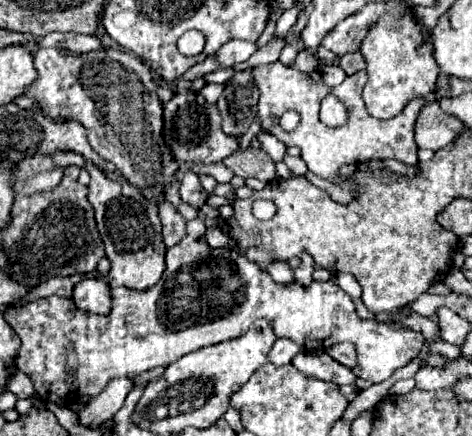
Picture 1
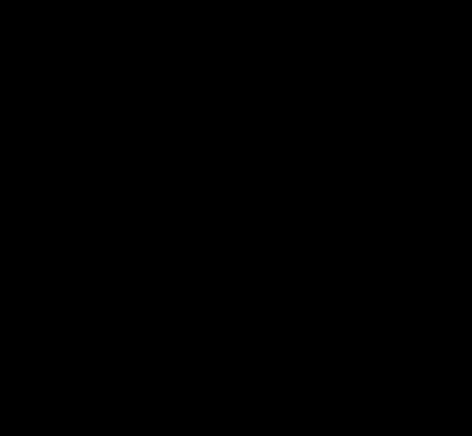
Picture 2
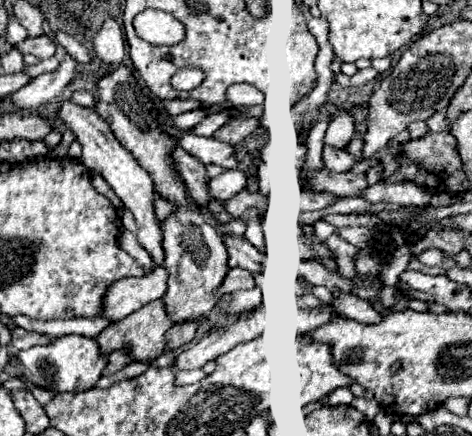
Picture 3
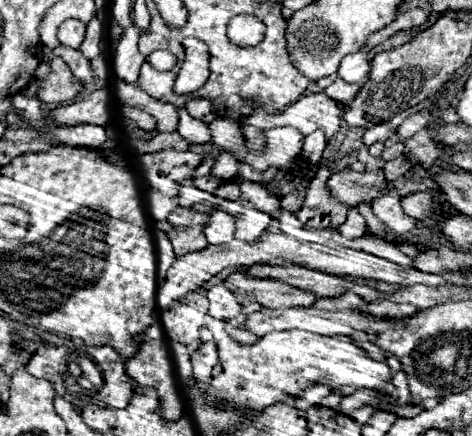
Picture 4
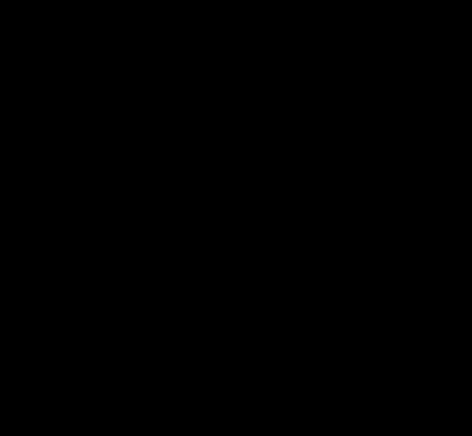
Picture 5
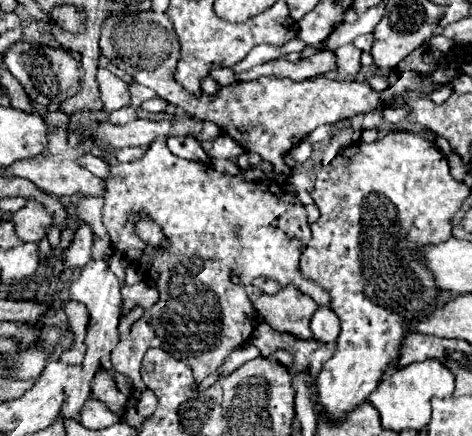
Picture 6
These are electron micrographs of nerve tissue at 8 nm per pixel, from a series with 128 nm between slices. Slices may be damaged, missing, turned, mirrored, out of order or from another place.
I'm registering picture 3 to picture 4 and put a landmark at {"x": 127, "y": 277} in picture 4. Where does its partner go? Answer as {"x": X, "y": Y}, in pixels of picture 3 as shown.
{"x": 100, "y": 277}

